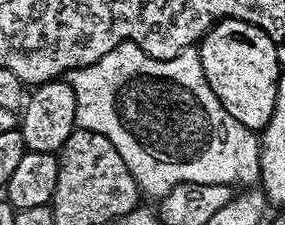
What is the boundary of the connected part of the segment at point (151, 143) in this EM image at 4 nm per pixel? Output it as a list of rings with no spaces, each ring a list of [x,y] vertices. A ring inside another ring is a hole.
[[[119,43],[114,49],[110,49],[110,53],[106,53],[106,57],[94,61],[89,67],[79,67],[76,71],[71,72],[70,82],[76,94],[77,128],[82,131],[102,133],[102,137],[106,137],[110,141],[110,145],[114,145],[114,149],[118,149],[122,161],[126,161],[130,173],[135,177],[136,184],[139,185],[145,196],[163,197],[167,191],[174,189],[180,183],[227,183],[237,185],[236,183],[253,182],[255,184],[259,180],[260,139],[257,132],[252,131],[246,125],[242,125],[242,121],[234,121],[234,117],[230,117],[230,113],[226,113],[222,101],[218,101],[214,89],[210,89],[199,54],[187,50],[178,53],[178,57],[155,59],[147,55],[136,43]]]

